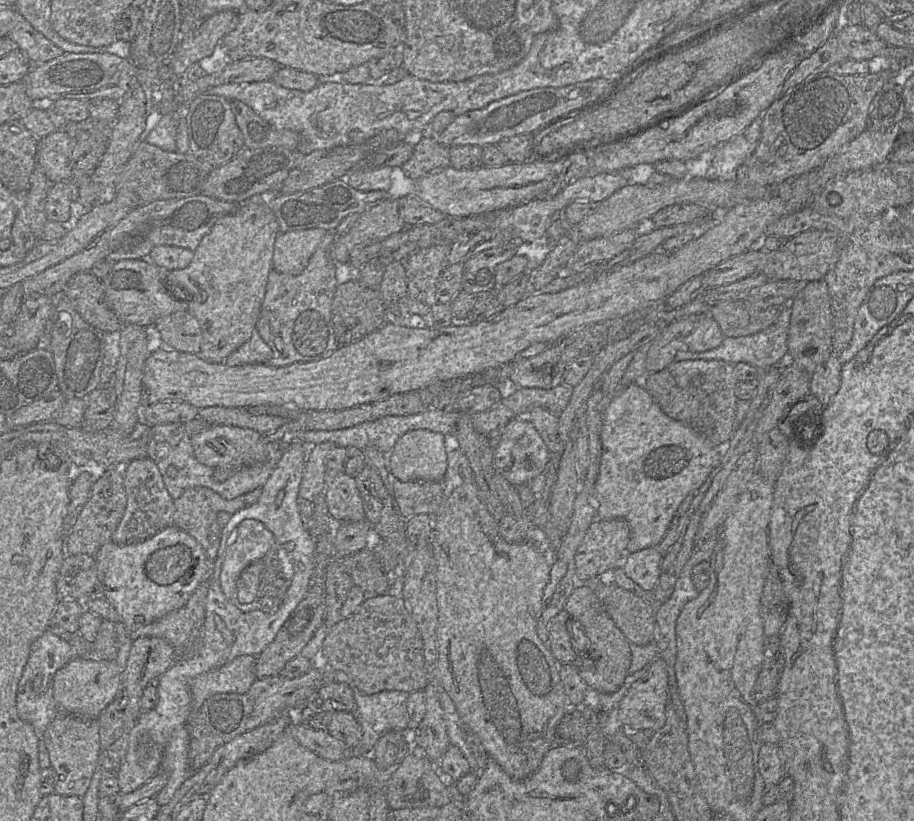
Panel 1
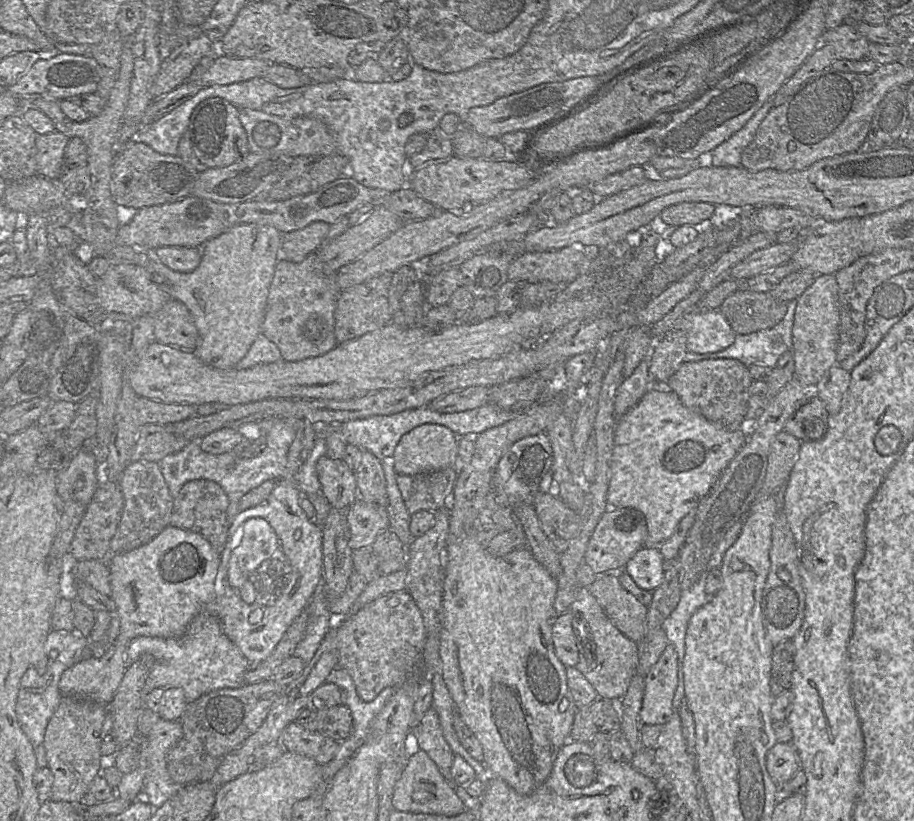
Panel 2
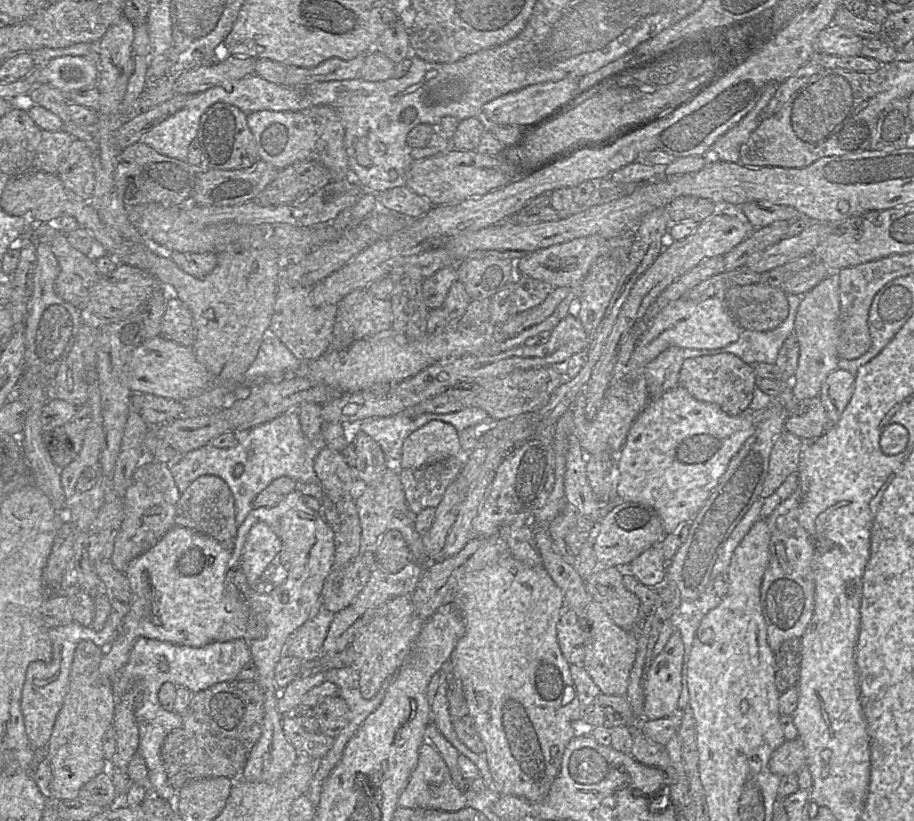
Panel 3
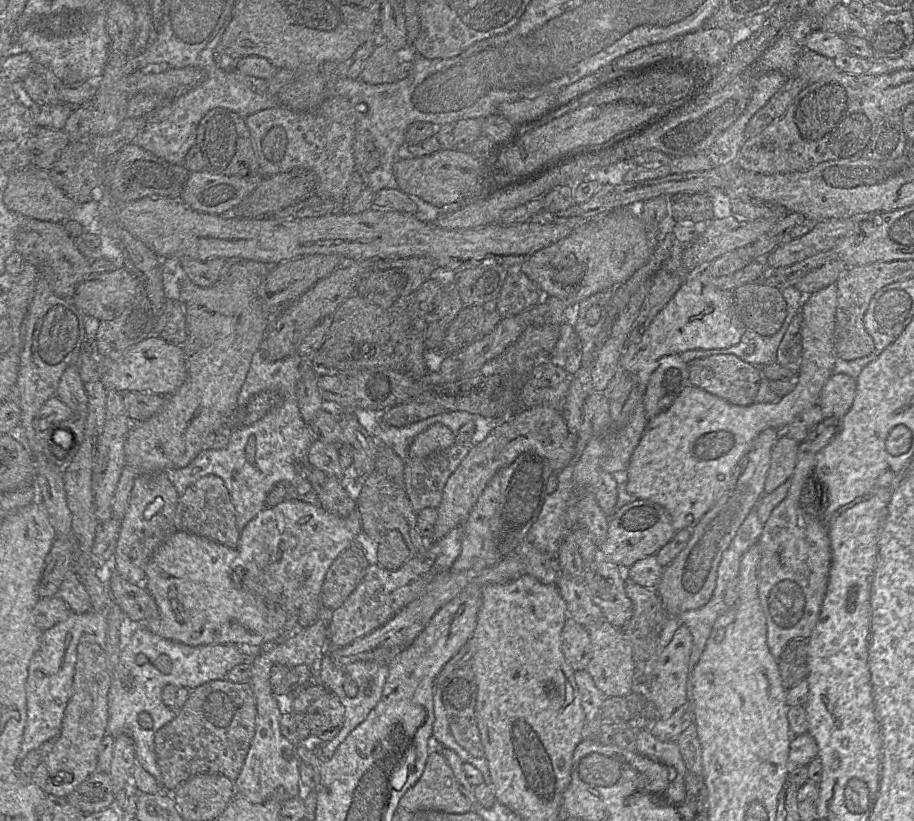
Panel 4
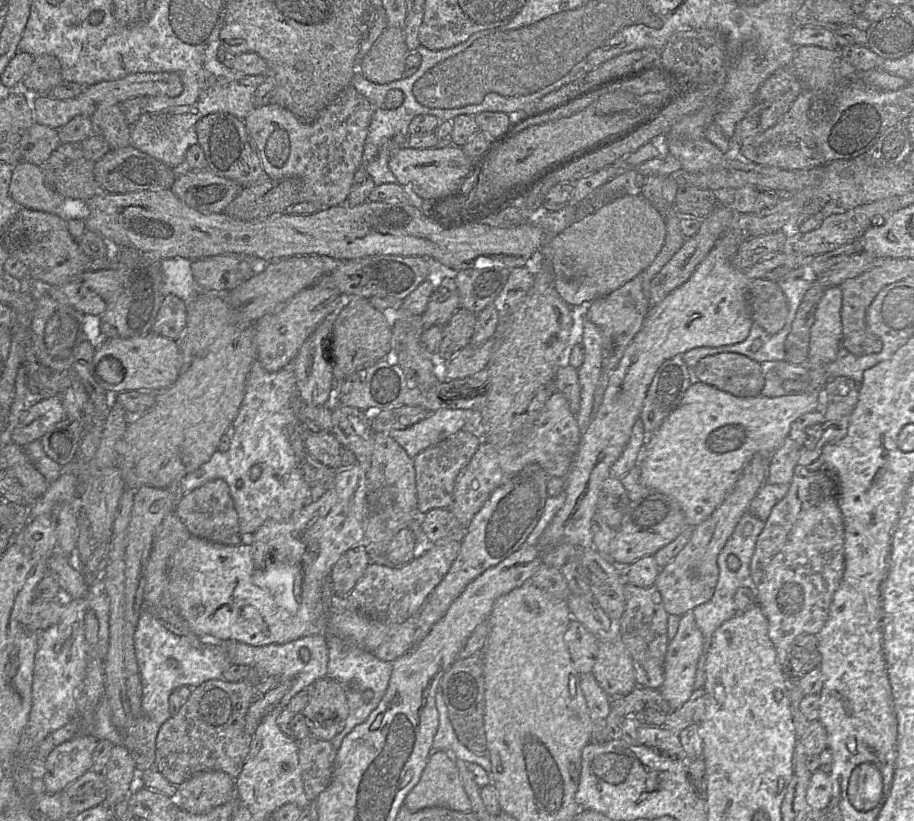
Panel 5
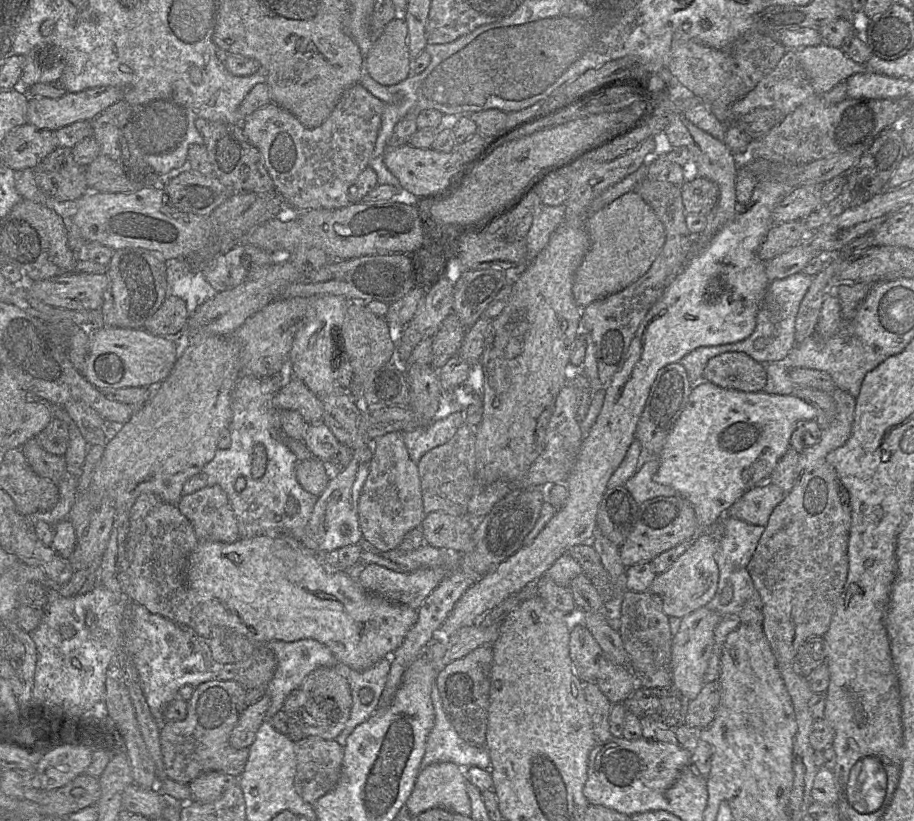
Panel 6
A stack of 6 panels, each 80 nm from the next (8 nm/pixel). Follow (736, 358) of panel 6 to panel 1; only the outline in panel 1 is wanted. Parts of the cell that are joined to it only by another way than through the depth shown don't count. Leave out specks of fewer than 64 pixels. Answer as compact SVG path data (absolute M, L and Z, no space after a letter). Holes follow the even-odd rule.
M698 359L674 361L658 372L648 373L644 388L667 416L686 424L710 443L719 445L727 443L738 427L737 382L733 364L723 360Z

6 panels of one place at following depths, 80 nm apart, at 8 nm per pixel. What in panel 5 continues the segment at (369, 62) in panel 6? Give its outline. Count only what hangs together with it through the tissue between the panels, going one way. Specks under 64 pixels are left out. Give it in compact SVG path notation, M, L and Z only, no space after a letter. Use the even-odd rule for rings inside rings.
M386 27L359 62L358 72L375 84L387 84L403 79L409 54L404 29Z

